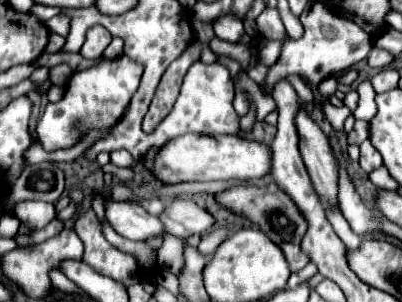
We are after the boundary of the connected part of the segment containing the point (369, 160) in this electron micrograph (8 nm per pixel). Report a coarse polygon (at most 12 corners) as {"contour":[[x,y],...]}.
{"contour":[[369,139],[363,141],[359,165],[371,173],[383,165],[379,151]]}

